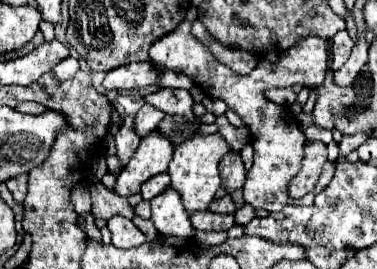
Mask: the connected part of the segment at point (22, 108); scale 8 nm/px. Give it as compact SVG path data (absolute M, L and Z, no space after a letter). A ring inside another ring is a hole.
M22 101L22 103L16 105L16 111L30 113L30 115L40 115L40 113L46 111L46 107L40 103L36 103L36 101Z

